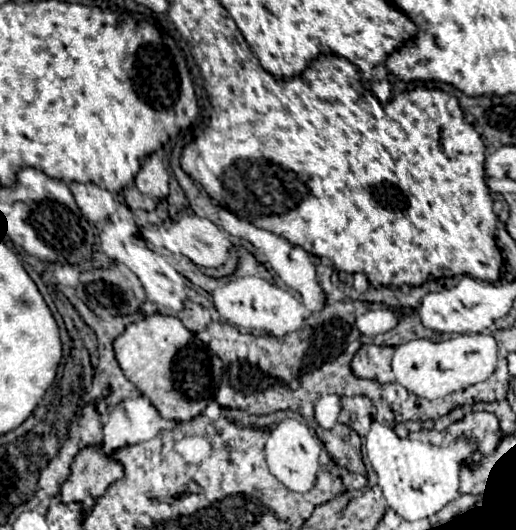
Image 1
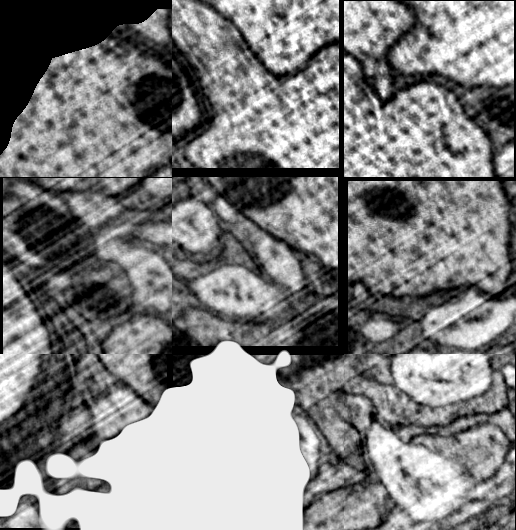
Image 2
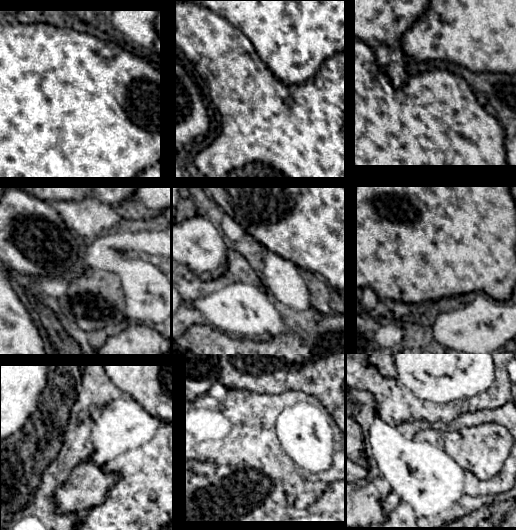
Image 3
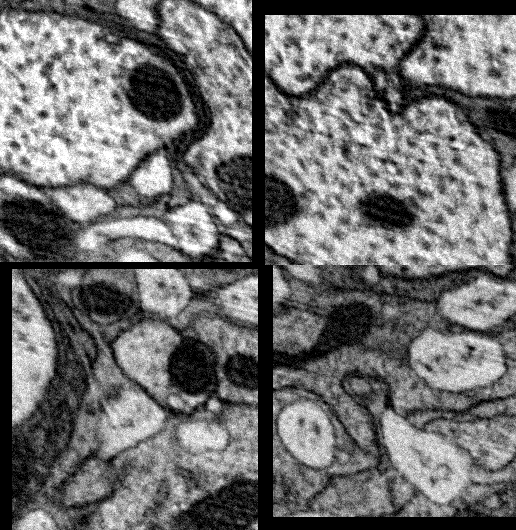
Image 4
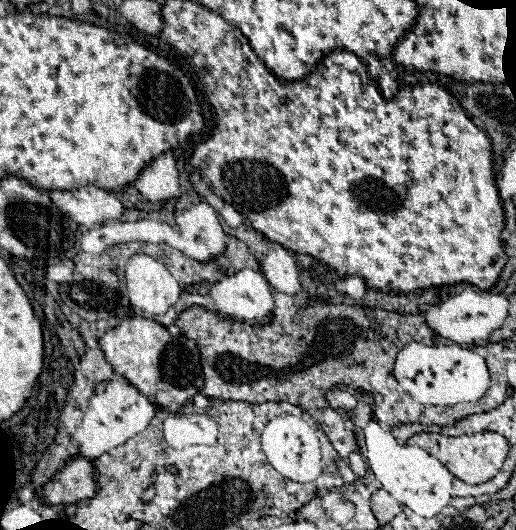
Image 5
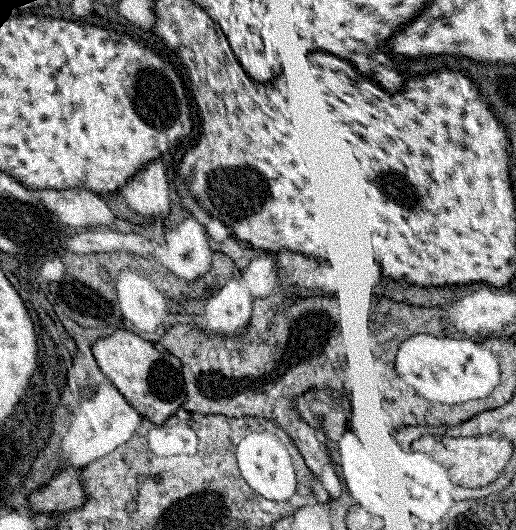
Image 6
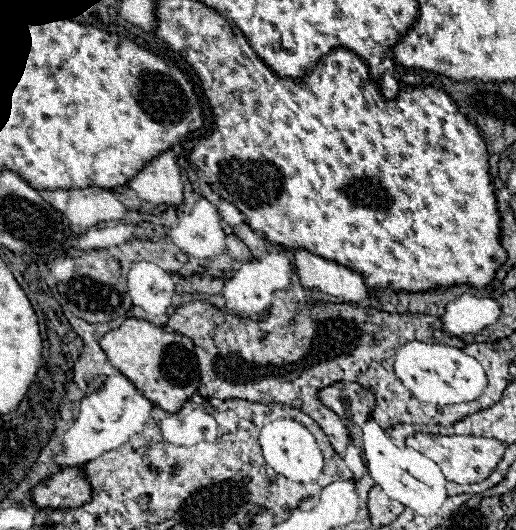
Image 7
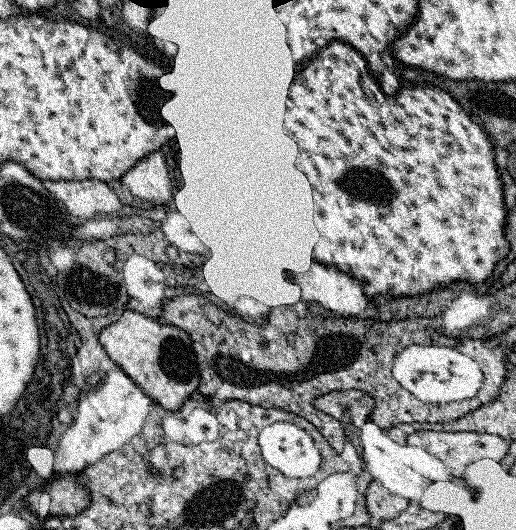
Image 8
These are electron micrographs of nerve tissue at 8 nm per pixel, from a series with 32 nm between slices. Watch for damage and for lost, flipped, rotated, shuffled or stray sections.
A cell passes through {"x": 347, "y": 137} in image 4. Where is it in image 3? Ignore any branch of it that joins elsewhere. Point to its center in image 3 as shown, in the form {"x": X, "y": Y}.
{"x": 416, "y": 203}

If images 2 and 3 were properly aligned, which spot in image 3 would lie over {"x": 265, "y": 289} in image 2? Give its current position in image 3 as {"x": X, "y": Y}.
{"x": 272, "y": 308}

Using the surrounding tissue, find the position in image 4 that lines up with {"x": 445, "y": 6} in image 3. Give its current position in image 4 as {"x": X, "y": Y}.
{"x": 442, "y": 32}

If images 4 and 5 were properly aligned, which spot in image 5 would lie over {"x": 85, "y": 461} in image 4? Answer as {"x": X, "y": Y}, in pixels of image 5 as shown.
{"x": 74, "y": 457}

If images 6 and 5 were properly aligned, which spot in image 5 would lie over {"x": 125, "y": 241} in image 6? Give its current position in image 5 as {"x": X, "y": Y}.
{"x": 136, "y": 230}

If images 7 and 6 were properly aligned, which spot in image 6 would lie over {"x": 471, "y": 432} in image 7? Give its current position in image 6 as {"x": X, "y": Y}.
{"x": 478, "y": 433}

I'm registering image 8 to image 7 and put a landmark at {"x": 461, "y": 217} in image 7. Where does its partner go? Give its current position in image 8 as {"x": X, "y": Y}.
{"x": 468, "y": 210}

